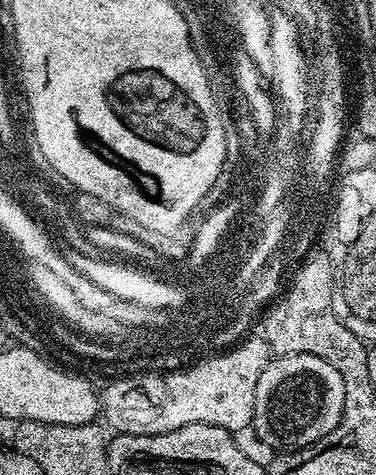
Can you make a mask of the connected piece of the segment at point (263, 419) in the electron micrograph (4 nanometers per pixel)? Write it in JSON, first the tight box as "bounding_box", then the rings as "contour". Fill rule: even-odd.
{"bounding_box":[254,353,344,451],"contour":[[[287,353],[284,359],[275,360],[262,372],[262,380],[256,383],[256,403],[254,404],[254,430],[264,439],[264,443],[272,443],[275,451],[303,449],[328,435],[332,423],[337,422],[344,411],[344,379],[340,379],[340,371],[319,357],[311,357],[307,353]],[[326,380],[330,380],[330,401],[326,398]]]}

